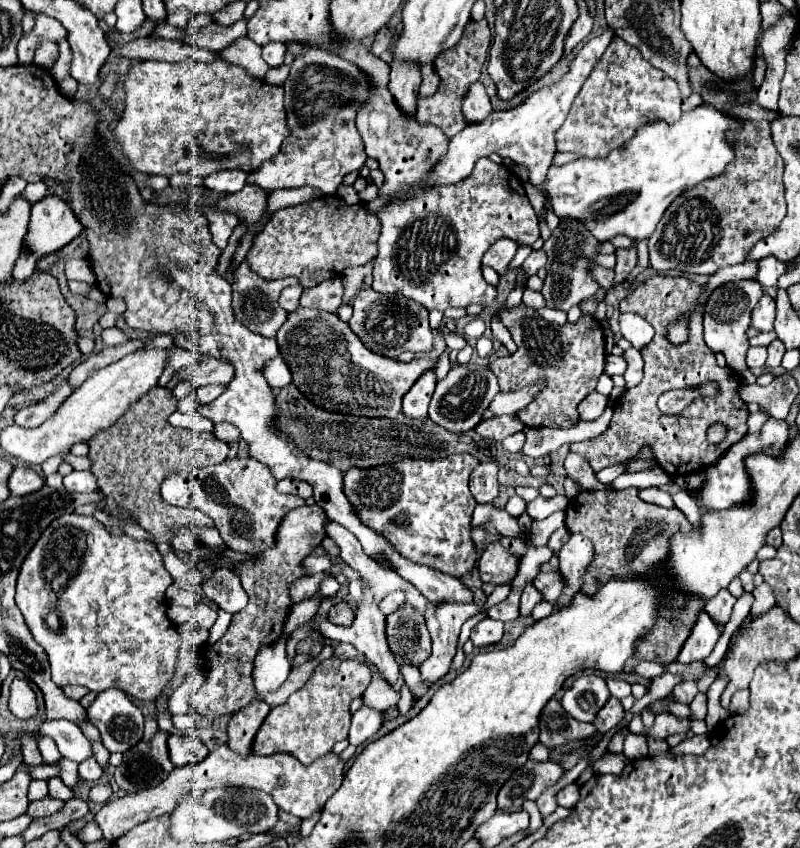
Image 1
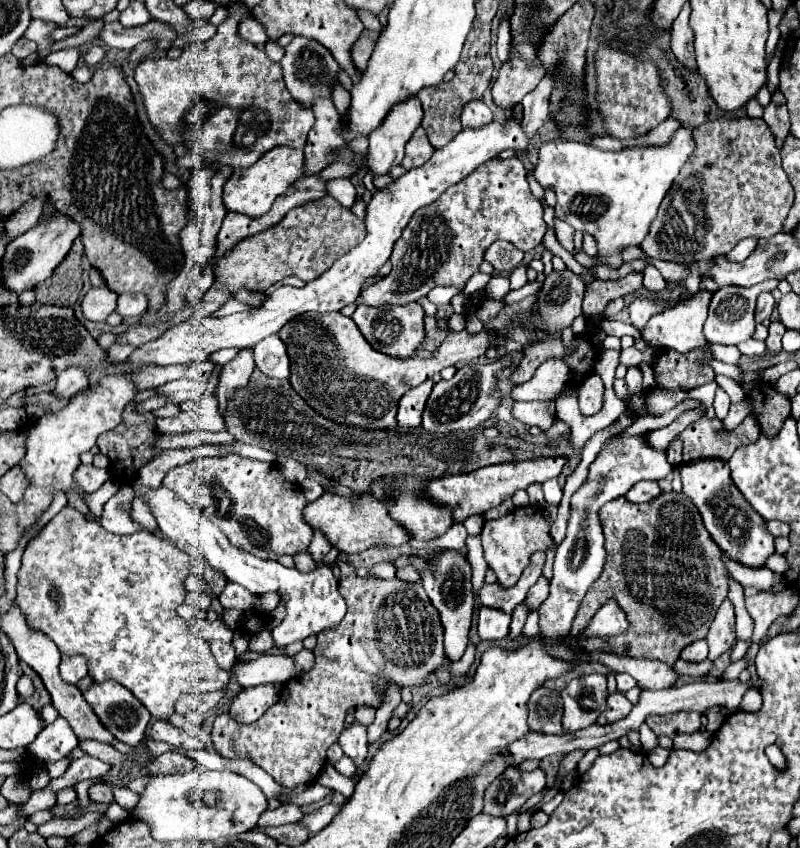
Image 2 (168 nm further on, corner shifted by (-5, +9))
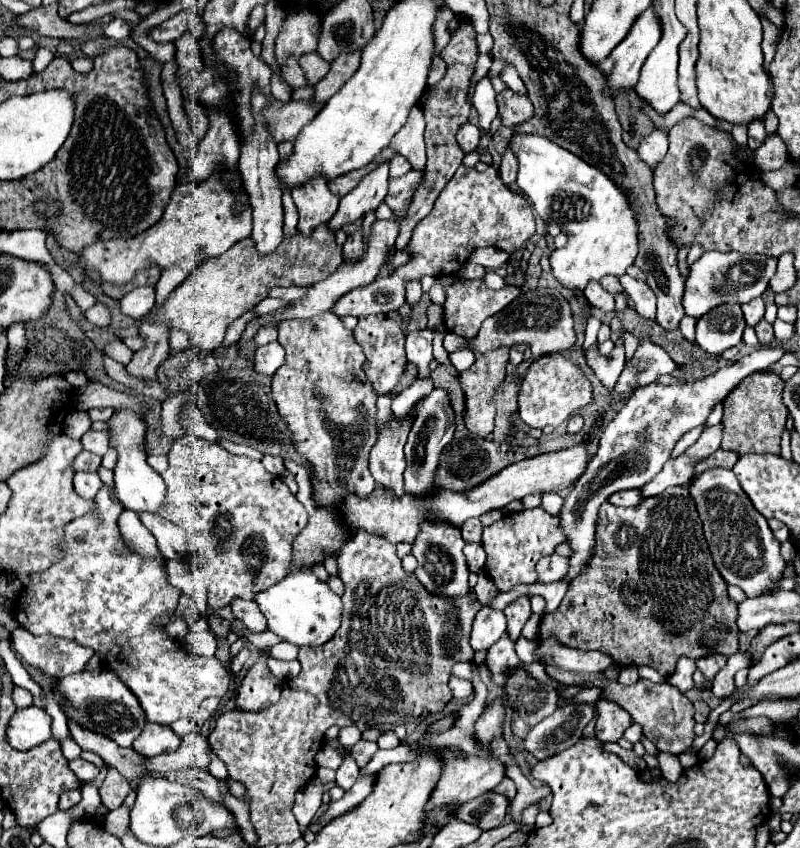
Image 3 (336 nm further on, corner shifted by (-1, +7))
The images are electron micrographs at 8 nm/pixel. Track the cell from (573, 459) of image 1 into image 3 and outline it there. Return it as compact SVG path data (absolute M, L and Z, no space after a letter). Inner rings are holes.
M623 490L611 496L613 506L635 506L639 504L639 490Z

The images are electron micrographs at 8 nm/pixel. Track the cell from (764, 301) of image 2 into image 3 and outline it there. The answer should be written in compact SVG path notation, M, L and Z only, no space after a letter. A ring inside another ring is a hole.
M755 298L753 302L743 304L741 310L743 310L743 318L745 318L747 326L755 326L765 314L765 302L763 302L763 298Z

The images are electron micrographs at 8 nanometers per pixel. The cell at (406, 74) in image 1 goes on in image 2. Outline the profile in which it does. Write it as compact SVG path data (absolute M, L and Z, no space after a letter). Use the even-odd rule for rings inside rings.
M417 96L413 100L405 100L405 104L397 104L389 116L385 116L385 124L369 134L369 160L367 166L375 176L387 174L393 166L397 166L403 158L405 144L419 128L423 118L423 108Z

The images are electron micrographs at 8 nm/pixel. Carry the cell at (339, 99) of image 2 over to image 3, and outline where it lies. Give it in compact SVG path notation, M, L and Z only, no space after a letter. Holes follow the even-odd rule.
M313 52L313 54L303 54L303 56L299 58L299 64L301 64L301 68L305 70L307 80L309 80L311 84L317 84L317 82L329 72L329 62L325 62L317 52Z

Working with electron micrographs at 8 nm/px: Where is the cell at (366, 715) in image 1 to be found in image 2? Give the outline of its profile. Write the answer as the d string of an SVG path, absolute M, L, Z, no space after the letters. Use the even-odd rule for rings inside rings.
M349 724L339 736L339 744L343 752L351 756L357 766L361 766L363 760L367 758L367 726Z

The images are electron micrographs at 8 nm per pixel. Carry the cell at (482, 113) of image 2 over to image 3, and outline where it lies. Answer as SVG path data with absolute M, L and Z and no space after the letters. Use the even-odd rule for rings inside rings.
M469 122L465 126L461 126L461 130L457 132L457 144L461 146L461 150L465 154L473 152L479 146L479 138L481 138L481 130Z

